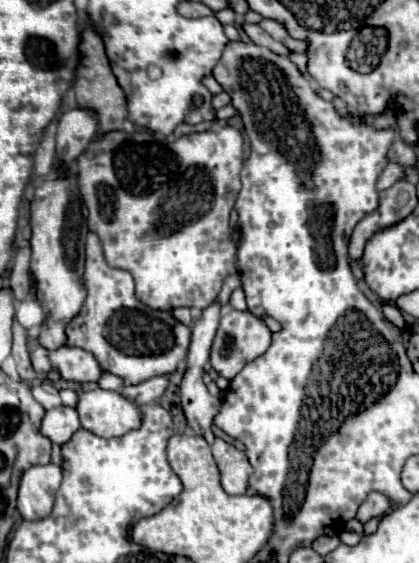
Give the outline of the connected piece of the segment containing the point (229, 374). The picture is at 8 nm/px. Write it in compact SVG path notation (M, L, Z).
M238 310L226 312L220 320L220 326L212 344L212 352L210 352L212 368L218 372L218 376L232 380L244 368L244 364L252 362L254 358L262 356L268 350L270 336L272 332L268 330L268 326L252 312L238 312Z

